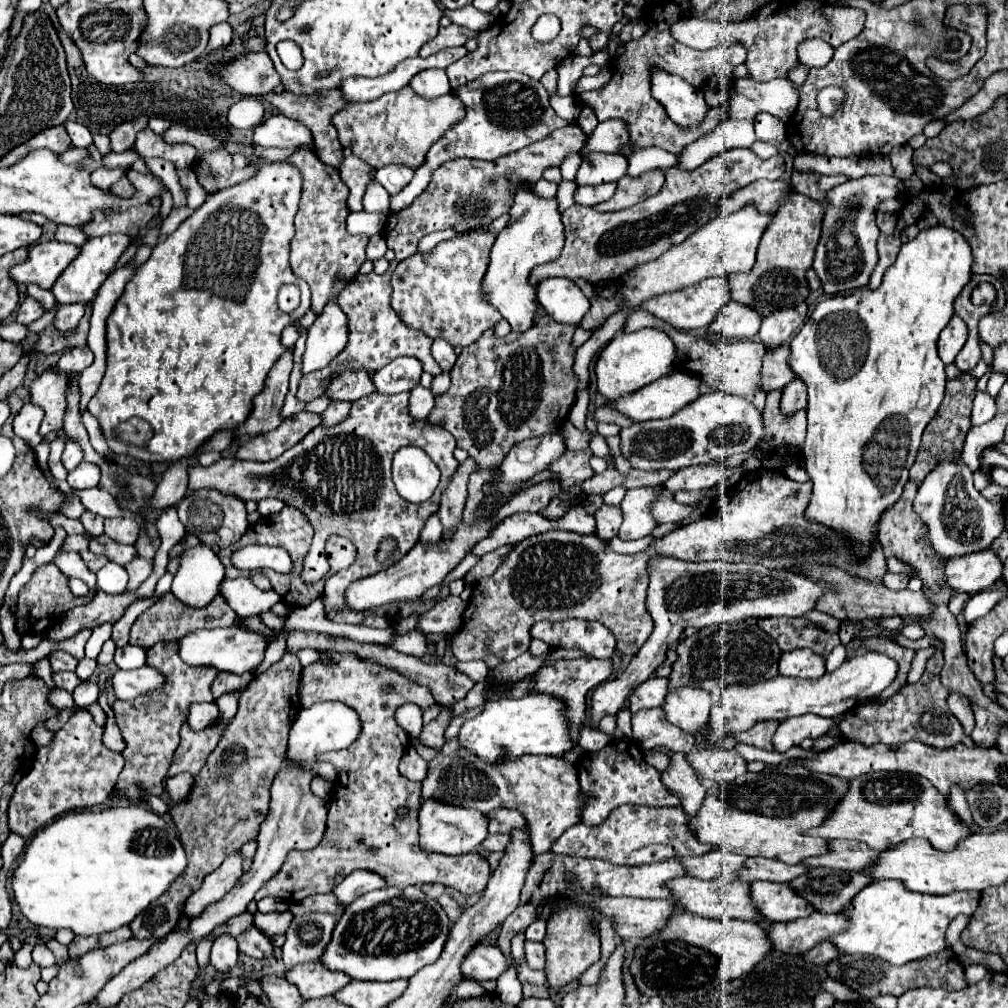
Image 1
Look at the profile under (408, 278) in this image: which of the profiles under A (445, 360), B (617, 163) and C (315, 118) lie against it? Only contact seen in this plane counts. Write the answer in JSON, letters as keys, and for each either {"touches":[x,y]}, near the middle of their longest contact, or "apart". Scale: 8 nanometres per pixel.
{"A":{"touches":[445,340]},"B":"apart","C":"apart"}

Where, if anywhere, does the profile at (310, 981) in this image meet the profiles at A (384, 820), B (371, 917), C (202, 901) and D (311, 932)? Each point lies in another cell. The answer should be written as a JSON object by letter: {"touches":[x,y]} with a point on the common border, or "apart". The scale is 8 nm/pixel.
{"A":"apart","B":{"touches":[335,971]},"C":"apart","D":{"touches":[303,962]}}

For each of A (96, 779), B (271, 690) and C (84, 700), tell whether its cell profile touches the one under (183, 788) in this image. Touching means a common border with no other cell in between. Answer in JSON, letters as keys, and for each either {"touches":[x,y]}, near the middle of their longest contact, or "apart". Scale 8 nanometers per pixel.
{"A":"apart","B":{"touches":[187,795]},"C":"apart"}

